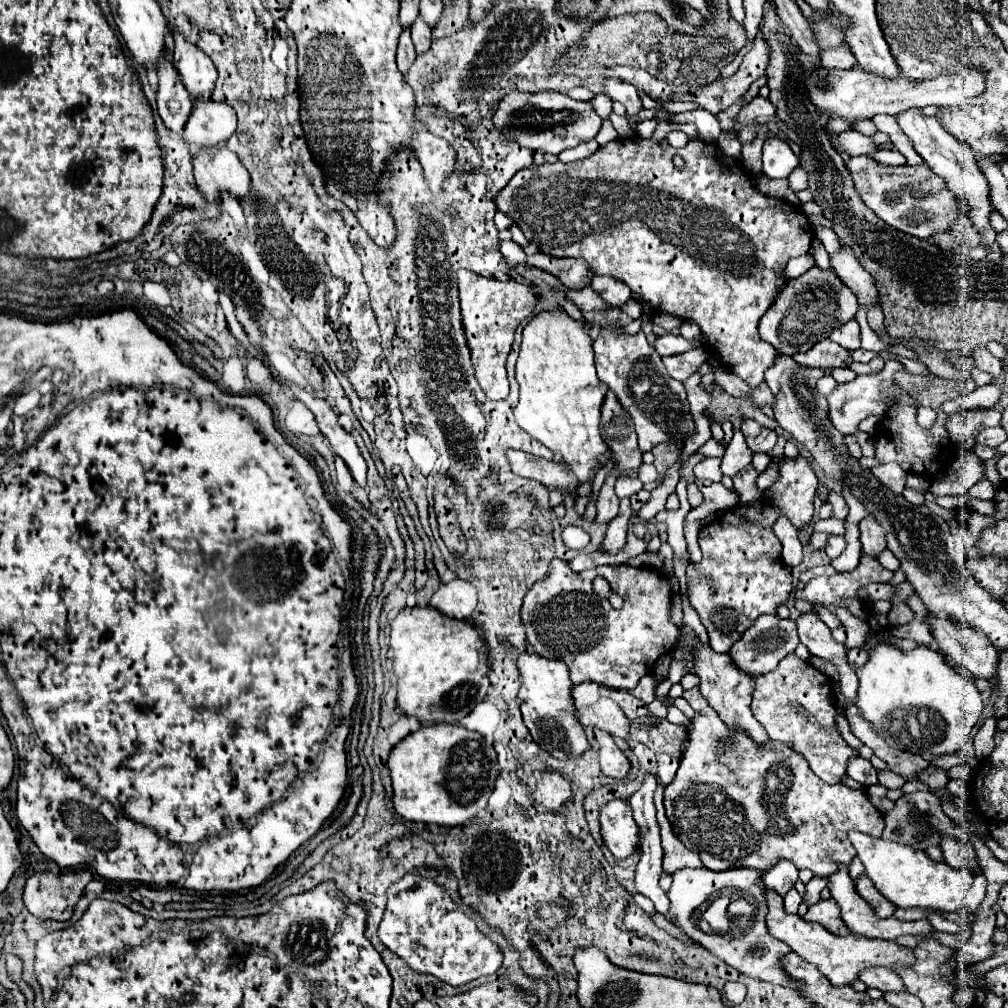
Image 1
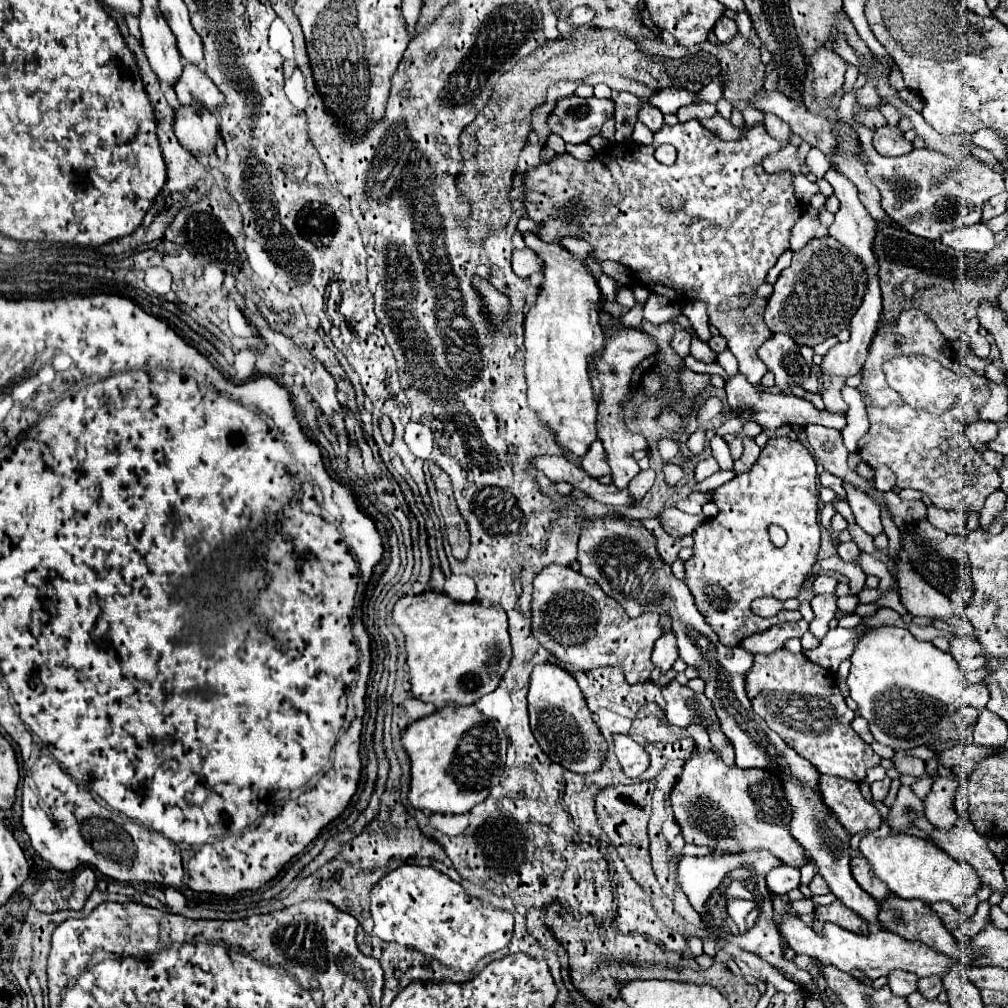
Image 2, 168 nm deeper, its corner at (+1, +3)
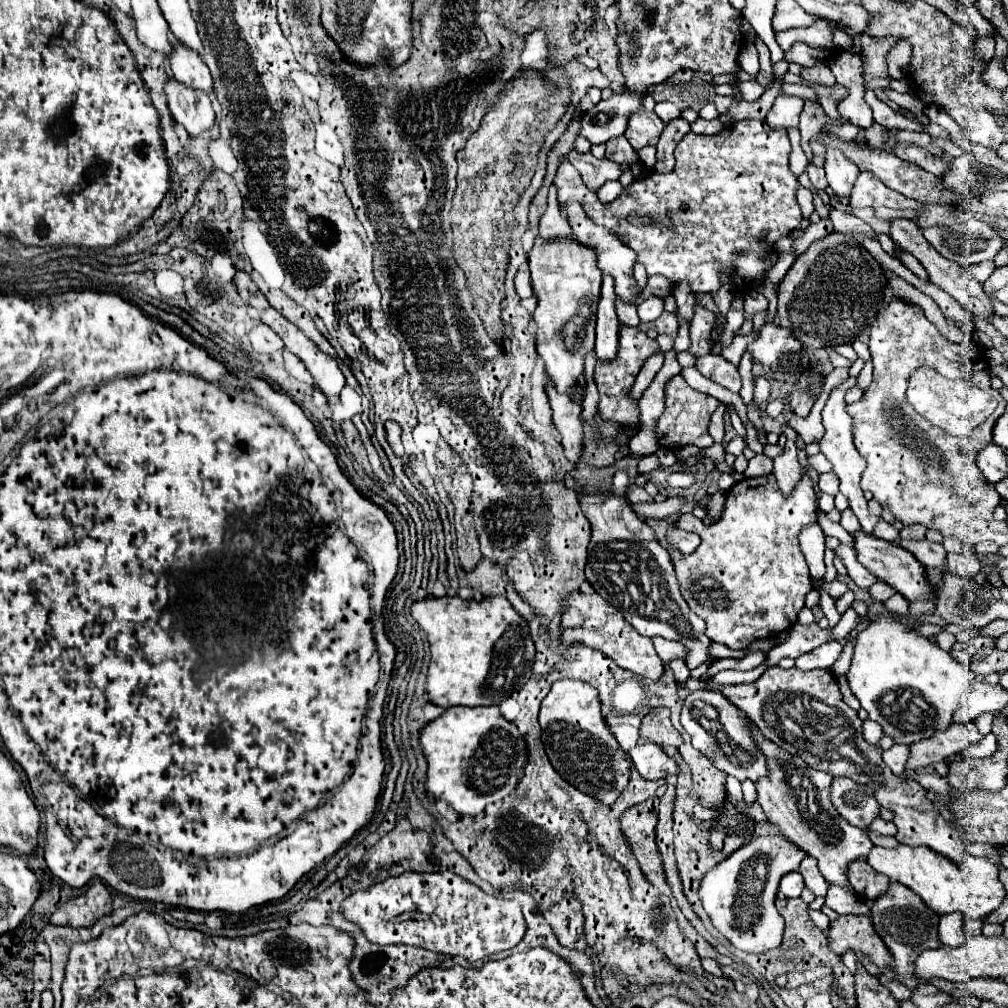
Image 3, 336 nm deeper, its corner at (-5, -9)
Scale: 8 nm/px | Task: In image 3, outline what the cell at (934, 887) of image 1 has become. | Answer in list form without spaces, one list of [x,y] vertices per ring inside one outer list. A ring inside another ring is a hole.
[[[899,844],[897,848],[873,846],[867,856],[867,862],[873,870],[889,876],[891,882],[899,882],[913,890],[931,910],[939,914],[939,894],[941,894],[941,914],[961,912],[965,918],[983,920],[993,910],[997,910],[1005,898],[1005,888],[997,878],[997,868],[983,860],[969,856],[963,866],[949,862],[949,858],[929,850],[927,846],[907,846]]]

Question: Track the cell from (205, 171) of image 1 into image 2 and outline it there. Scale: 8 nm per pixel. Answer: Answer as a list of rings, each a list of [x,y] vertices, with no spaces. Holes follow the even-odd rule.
[[[181,106],[173,114],[175,118],[175,136],[179,138],[181,146],[187,150],[207,150],[215,148],[219,120],[211,110],[203,114],[195,114],[189,106]]]

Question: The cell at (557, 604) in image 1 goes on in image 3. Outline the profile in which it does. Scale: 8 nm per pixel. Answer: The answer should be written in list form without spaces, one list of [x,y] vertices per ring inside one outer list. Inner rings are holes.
[[[569,592],[563,598],[561,604],[561,644],[563,646],[575,646],[575,644],[585,644],[593,650],[603,652],[609,656],[617,666],[631,670],[635,676],[649,678],[649,680],[659,680],[663,674],[663,662],[657,656],[651,638],[645,638],[629,626],[629,622],[623,618],[623,614],[617,612],[609,602],[605,602],[599,594],[585,594],[585,592]]]

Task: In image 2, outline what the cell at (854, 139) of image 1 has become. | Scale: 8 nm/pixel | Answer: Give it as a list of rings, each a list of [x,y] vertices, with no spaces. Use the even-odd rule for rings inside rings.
[[[889,124],[875,130],[873,146],[883,156],[901,156],[901,154],[907,154],[913,150],[913,144],[909,140],[905,140],[899,126],[889,126]]]

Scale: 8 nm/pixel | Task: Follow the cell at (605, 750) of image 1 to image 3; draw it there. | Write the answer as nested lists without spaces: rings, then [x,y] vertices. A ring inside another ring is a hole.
[[[637,744],[627,754],[645,780],[661,780],[679,772],[677,764],[657,744]]]

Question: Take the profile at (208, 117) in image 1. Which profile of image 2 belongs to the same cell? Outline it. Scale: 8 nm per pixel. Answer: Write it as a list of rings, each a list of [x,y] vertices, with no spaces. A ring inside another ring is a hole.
[[[185,64],[179,82],[175,82],[173,90],[181,104],[189,104],[197,110],[215,110],[223,104],[223,94],[199,66]]]

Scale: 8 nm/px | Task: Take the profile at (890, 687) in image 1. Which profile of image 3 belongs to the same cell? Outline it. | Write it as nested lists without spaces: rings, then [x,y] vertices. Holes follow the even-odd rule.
[[[881,616],[879,620],[871,622],[869,628],[865,628],[857,636],[855,654],[851,660],[851,668],[847,672],[849,688],[861,702],[861,708],[867,710],[869,720],[881,724],[883,736],[891,736],[895,744],[907,744],[907,746],[921,742],[925,738],[933,738],[933,734],[947,730],[953,722],[953,712],[959,706],[959,694],[973,680],[975,674],[967,666],[953,660],[937,644],[917,634],[911,626],[903,624],[901,618],[887,618],[887,616]]]

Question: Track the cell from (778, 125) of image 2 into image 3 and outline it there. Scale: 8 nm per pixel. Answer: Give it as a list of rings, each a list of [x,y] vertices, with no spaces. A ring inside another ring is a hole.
[[[779,94],[767,114],[767,124],[771,128],[787,128],[787,126],[799,126],[799,112],[803,110],[803,98]]]

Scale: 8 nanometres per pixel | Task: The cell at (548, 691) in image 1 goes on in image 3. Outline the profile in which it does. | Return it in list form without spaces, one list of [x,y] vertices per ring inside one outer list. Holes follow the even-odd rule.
[[[577,680],[553,682],[549,694],[541,702],[539,724],[543,730],[541,742],[559,776],[577,790],[605,804],[613,804],[629,782],[629,760],[615,736],[605,728],[597,690]]]

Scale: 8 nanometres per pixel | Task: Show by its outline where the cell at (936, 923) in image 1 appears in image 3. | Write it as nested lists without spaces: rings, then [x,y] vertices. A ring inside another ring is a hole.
[[[953,912],[953,914],[943,914],[939,922],[939,940],[945,946],[961,946],[967,942],[967,934],[963,930],[963,914]]]

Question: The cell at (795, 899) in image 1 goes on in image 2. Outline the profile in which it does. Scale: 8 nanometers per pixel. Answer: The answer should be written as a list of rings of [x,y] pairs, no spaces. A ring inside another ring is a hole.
[[[801,898],[801,900],[795,900],[795,902],[791,902],[791,906],[803,916],[803,918],[807,918],[809,914],[813,914],[813,910],[815,910],[815,904],[813,904],[813,900],[809,900],[809,898]]]

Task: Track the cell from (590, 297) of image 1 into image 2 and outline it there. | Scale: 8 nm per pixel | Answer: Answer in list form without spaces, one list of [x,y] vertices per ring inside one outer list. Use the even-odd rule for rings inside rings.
[[[621,286],[617,290],[617,304],[625,306],[625,308],[631,308],[635,304],[635,294],[633,294],[633,290],[629,286]]]

